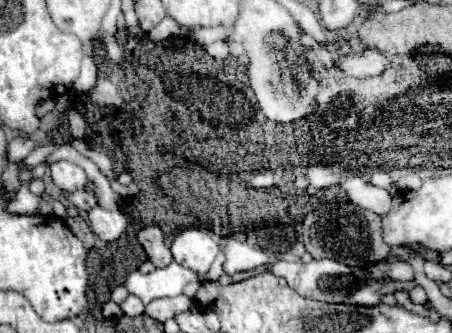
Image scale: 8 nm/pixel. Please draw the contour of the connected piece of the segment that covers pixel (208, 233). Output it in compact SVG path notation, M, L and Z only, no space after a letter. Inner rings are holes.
M186 228L182 230L170 250L178 264L192 268L196 272L206 272L212 264L212 260L218 254L218 238L212 230L200 230L200 228Z

